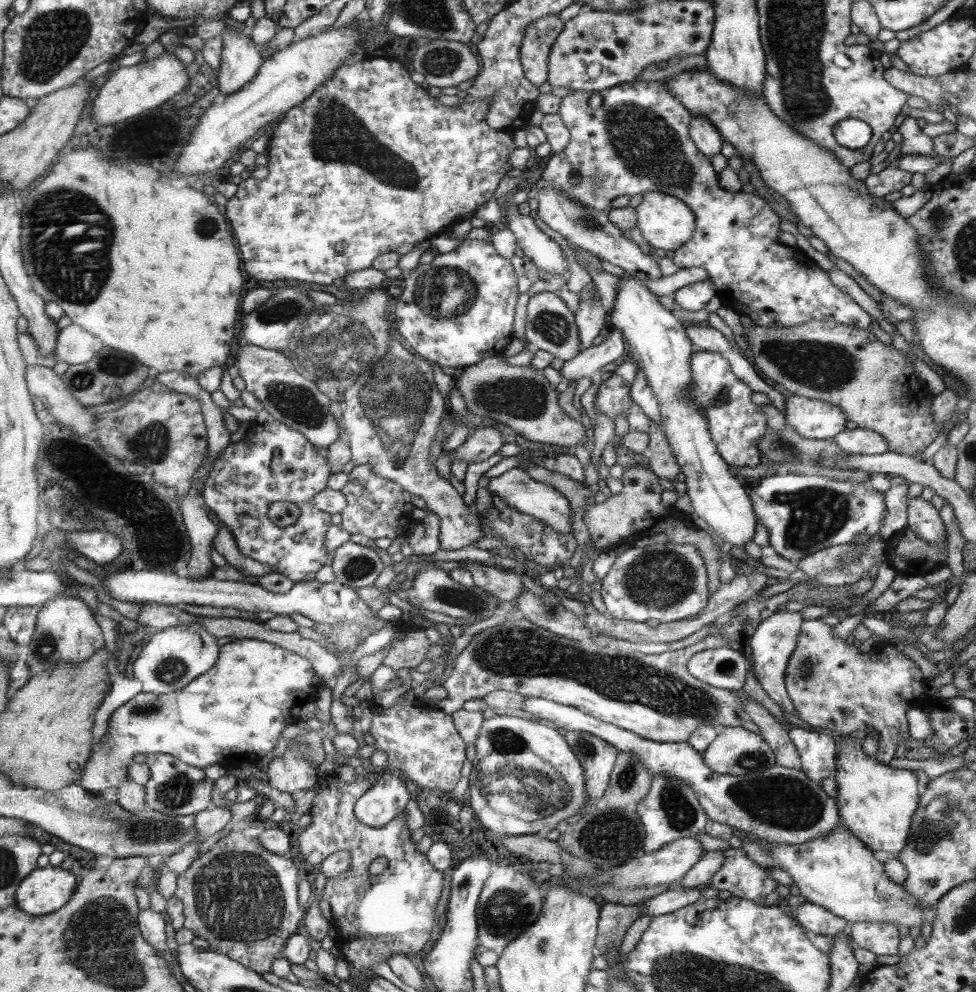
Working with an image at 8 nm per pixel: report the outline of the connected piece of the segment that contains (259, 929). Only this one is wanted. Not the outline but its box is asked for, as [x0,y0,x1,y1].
[174,826,302,975]

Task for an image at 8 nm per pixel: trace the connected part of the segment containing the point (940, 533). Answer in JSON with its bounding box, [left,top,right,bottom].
[907,498,946,545]

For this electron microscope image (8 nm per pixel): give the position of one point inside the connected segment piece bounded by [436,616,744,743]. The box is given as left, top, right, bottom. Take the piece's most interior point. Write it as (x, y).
(652, 695)

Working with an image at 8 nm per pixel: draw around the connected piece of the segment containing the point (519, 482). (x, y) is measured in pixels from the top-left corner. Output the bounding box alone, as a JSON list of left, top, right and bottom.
[488,468,572,533]

